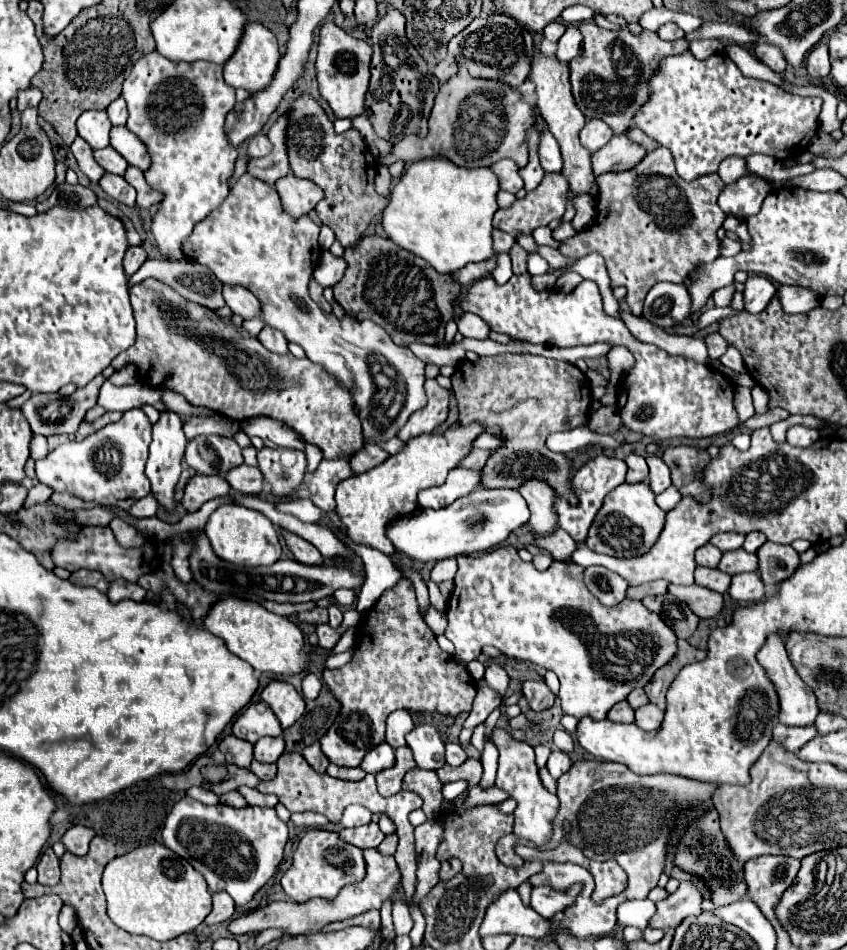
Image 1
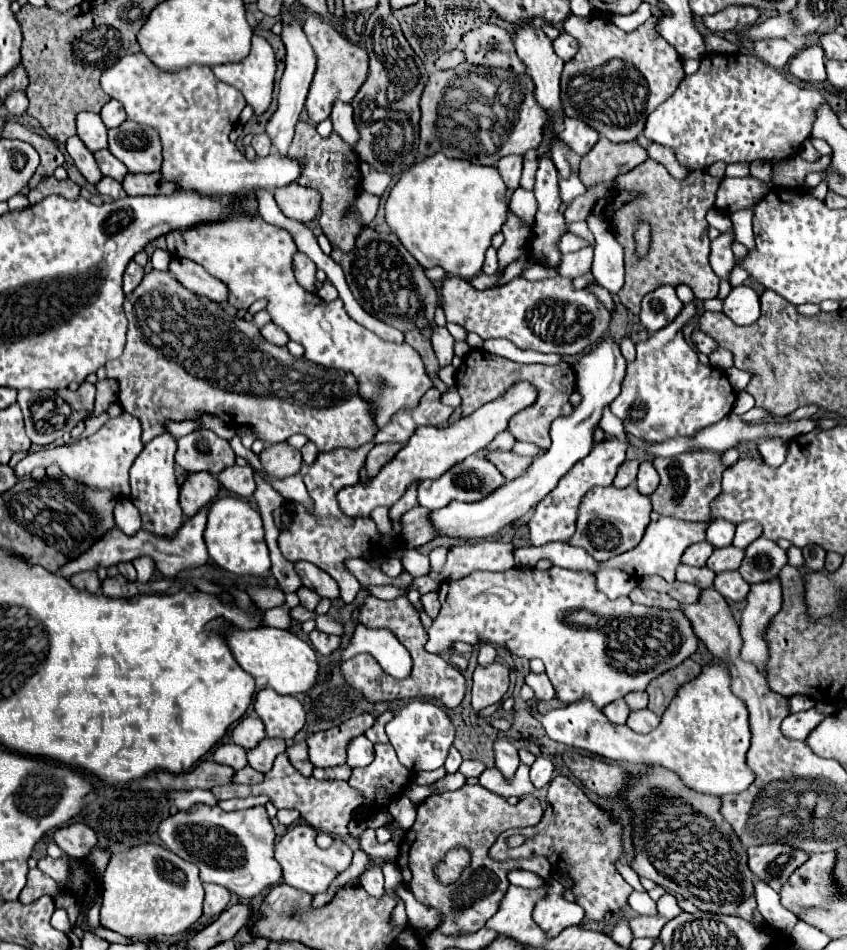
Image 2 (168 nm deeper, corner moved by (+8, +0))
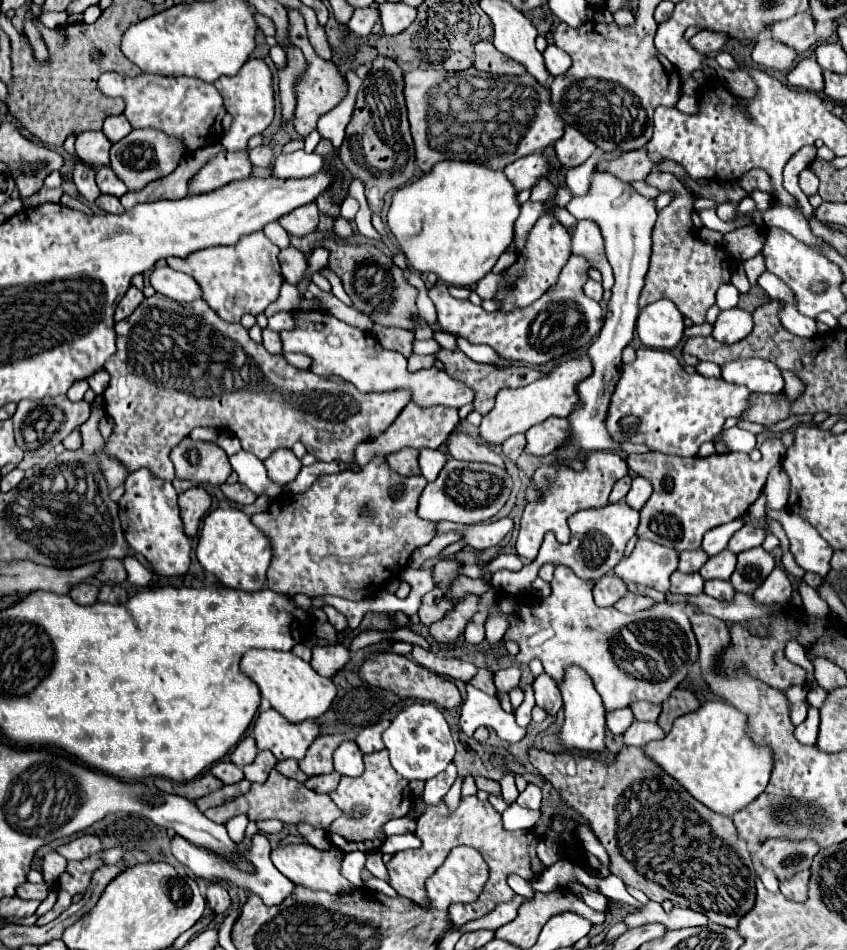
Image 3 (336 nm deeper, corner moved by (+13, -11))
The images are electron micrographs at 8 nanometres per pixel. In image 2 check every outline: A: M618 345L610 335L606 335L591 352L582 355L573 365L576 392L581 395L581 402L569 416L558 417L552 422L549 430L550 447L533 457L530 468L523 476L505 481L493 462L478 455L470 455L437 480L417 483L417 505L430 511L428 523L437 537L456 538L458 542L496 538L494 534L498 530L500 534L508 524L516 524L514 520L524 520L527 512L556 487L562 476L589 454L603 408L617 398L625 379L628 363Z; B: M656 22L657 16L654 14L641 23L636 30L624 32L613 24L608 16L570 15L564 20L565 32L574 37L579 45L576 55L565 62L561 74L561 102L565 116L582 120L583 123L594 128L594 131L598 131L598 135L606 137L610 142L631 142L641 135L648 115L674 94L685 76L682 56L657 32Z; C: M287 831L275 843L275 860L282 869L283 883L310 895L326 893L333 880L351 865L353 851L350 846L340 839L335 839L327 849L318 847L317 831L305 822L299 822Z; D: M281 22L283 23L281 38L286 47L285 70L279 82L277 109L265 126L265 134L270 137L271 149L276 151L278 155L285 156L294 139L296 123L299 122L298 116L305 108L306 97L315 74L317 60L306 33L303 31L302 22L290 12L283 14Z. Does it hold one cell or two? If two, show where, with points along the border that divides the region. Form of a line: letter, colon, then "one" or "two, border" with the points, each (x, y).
A: two, border (504, 480), (481, 499), (473, 502), (451, 500), (445, 506), (430, 511)
B: one
C: one
D: one

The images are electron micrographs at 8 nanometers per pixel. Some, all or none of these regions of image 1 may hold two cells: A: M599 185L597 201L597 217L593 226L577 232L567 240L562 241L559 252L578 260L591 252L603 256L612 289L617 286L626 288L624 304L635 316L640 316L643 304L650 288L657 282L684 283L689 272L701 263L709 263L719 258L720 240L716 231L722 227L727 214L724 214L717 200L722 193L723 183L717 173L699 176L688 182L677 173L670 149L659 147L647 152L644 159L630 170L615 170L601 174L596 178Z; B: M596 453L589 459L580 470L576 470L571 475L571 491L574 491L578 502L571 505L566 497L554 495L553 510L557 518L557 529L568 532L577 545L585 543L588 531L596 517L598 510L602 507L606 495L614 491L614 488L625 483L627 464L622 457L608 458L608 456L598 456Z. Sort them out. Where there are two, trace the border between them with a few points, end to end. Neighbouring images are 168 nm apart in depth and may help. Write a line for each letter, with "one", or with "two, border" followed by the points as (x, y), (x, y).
A: one
B: one

